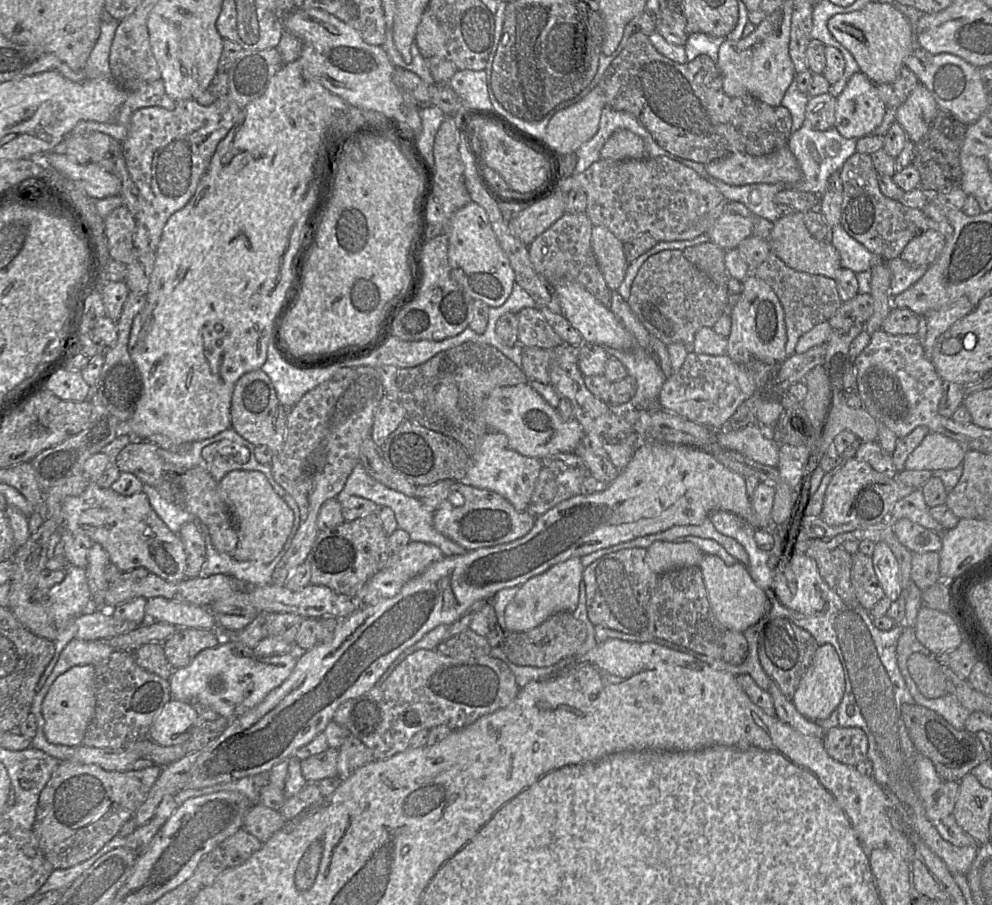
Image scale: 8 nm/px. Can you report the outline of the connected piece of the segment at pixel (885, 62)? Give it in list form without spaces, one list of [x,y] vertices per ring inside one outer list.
[[[869,2],[862,9],[840,13],[828,21],[831,35],[846,48],[863,73],[874,84],[895,81],[904,59],[914,50],[912,27],[908,19],[893,5]]]

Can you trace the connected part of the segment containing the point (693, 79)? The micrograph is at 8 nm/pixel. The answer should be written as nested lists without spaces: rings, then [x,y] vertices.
[[[642,33],[630,36],[598,86],[603,89],[606,106],[634,115],[661,148],[703,165],[735,152],[751,156],[770,154],[786,145],[792,133],[791,114],[785,107],[770,106],[749,94],[728,96],[723,90],[722,74],[709,56],[699,55],[685,64],[674,62],[659,53],[648,36]]]

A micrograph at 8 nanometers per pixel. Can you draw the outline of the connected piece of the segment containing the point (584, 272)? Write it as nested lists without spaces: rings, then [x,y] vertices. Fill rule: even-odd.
[[[586,212],[564,213],[528,246],[529,259],[535,271],[553,287],[556,283],[575,281],[582,285],[597,301],[609,307],[612,291],[604,281],[591,247],[592,227]]]

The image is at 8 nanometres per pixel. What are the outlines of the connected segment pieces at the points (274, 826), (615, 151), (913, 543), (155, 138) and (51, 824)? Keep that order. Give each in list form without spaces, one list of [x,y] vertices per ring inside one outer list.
[[[260,803],[252,804],[243,819],[242,829],[255,836],[262,844],[267,842],[286,824],[279,811],[265,807]]]
[[[619,129],[605,142],[600,157],[603,160],[644,159],[646,158],[644,141],[627,129]]]
[[[908,518],[892,521],[893,531],[899,542],[912,553],[939,552],[941,536]]]
[[[224,95],[209,106],[186,99],[176,102],[174,110],[146,107],[133,113],[122,153],[139,190],[134,233],[136,249],[157,250],[167,220],[194,195],[218,144],[238,122],[242,110],[229,95]]]
[[[60,761],[39,795],[32,831],[45,858],[55,870],[75,866],[92,856],[118,835],[161,774],[163,767],[106,771],[97,765]]]

